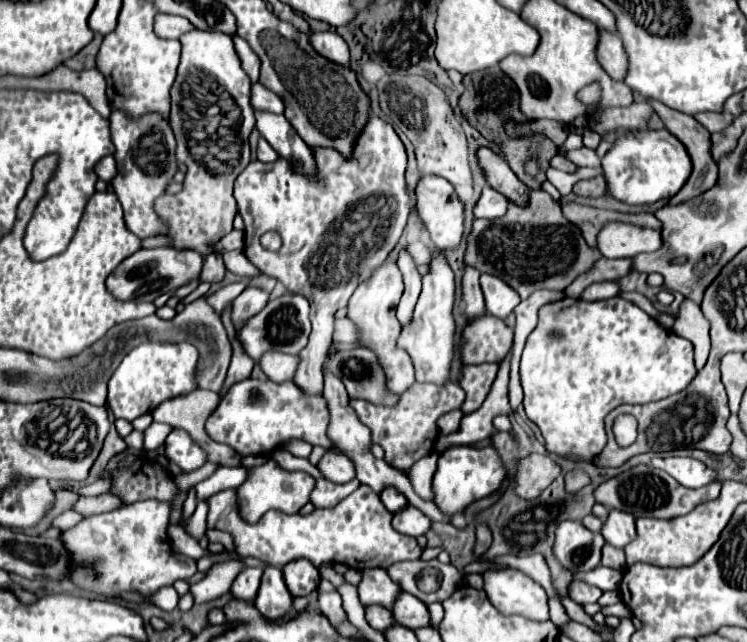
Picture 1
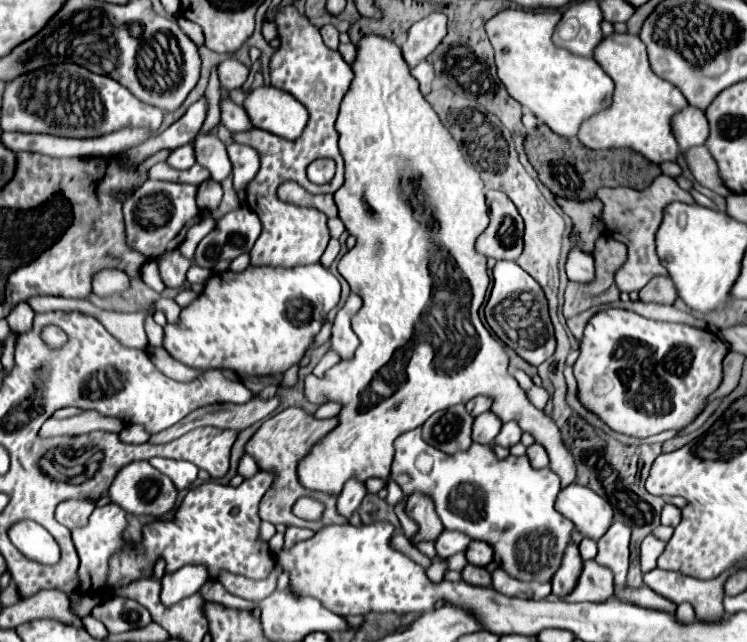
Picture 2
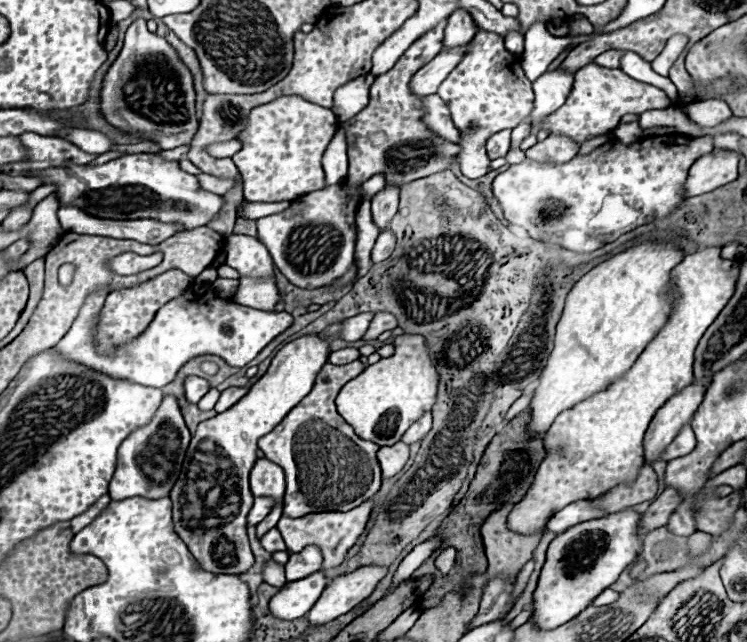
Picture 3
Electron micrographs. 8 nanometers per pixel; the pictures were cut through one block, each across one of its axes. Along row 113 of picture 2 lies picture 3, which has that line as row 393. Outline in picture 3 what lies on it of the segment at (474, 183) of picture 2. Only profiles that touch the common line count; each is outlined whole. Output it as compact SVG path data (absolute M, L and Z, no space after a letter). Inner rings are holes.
M396 336L394 348L394 356L366 366L366 370L358 378L342 386L336 398L338 414L354 428L354 432L362 440L370 440L378 446L396 444L408 430L408 426L432 408L438 388L438 372L428 358L422 336Z

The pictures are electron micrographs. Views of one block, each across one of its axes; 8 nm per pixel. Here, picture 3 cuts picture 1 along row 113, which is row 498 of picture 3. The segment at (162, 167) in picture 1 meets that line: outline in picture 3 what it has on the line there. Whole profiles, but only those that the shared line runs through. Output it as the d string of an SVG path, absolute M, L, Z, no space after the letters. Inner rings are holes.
M170 394L164 396L152 422L148 426L140 426L140 430L134 430L134 434L130 434L118 448L116 472L108 488L112 500L124 500L132 496L144 496L144 498L168 496L174 482L178 480L190 438L192 436L184 424L178 400Z

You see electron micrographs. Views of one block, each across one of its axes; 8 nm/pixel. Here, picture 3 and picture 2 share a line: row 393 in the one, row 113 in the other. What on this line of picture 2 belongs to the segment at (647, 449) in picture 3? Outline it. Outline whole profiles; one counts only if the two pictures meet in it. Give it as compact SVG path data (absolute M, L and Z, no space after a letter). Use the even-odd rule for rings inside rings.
M688 106L682 112L678 112L678 116L674 116L672 128L682 152L694 146L702 146L708 140L706 114L694 106Z

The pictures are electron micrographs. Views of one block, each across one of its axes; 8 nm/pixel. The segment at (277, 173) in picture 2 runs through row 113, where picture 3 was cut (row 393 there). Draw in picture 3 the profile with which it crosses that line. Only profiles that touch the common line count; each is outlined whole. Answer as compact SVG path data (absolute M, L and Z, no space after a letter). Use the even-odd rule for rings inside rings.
M354 360L354 362L344 364L344 366L336 366L336 364L326 362L322 366L322 370L318 372L314 388L310 390L310 394L298 406L294 406L286 414L286 418L270 434L260 438L258 446L264 452L264 458L276 462L286 472L284 516L300 518L300 516L314 514L314 512L346 512L346 510L352 510L352 508L360 506L362 502L370 500L380 490L382 478L380 478L380 466L376 460L378 446L374 446L374 442L366 442L366 440L358 438L354 434L354 430L336 412L336 404L334 404L338 390L346 382L356 378L362 370L364 370L364 364L360 360Z

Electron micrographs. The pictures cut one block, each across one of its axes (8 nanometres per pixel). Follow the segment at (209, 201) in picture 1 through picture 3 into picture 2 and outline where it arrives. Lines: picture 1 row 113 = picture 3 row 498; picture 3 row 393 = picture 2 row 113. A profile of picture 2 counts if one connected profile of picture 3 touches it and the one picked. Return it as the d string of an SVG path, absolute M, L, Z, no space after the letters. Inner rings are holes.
M274 86L252 90L244 102L244 108L256 128L268 130L286 140L296 140L308 124L306 106L292 94Z

